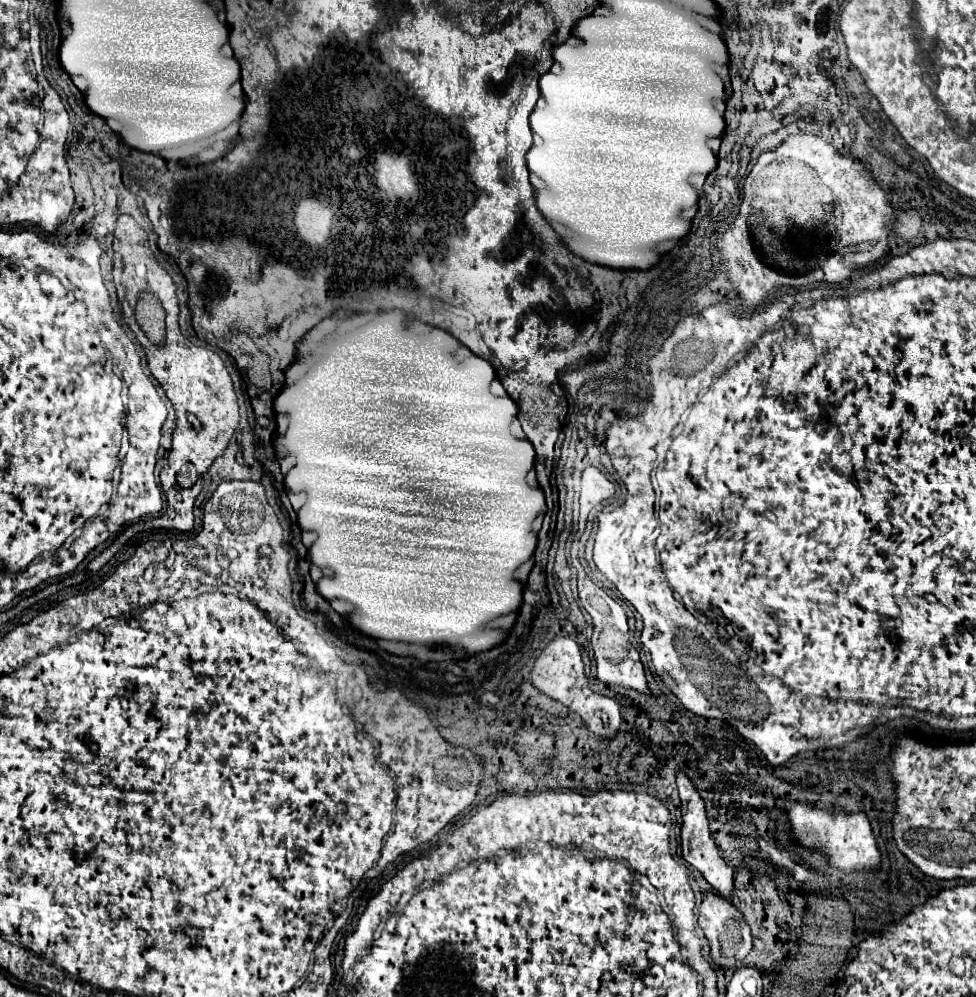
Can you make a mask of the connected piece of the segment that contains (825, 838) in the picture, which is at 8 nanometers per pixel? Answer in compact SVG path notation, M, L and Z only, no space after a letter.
M790 803L788 819L792 825L792 837L804 847L818 849L830 857L830 865L850 871L878 871L880 851L872 835L872 827L864 813L834 813L812 807L808 803Z

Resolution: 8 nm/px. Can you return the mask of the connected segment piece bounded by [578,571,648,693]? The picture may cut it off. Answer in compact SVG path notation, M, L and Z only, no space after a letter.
M578 571L578 597L580 597L584 609L590 613L592 623L594 623L594 633L592 633L590 645L594 651L594 663L596 663L598 679L604 683L610 683L610 685L624 685L624 687L632 687L640 693L648 693L640 655L630 643L626 611L612 597L608 597L608 593L604 589L594 585L586 577L586 573L582 573L582 571Z

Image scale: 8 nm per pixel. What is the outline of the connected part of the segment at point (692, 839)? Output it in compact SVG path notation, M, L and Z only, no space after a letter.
M676 771L676 787L678 787L680 799L682 799L682 821L684 821L682 823L682 833L680 833L682 857L704 875L704 879L712 885L714 891L718 891L722 897L730 897L730 893L734 889L734 871L722 859L722 851L716 847L716 843L710 835L710 825L708 825L708 819L706 819L704 801L700 797L700 793L694 789L692 781L686 777L684 771Z

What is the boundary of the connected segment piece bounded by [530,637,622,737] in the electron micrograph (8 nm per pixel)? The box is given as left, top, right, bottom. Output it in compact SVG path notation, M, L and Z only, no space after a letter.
M554 637L546 649L540 653L540 657L536 659L534 667L532 667L532 685L542 691L544 695L548 695L554 701L564 703L566 707L570 707L574 713L578 713L582 717L582 721L588 725L588 729L600 737L614 737L622 717L620 717L620 707L614 699L598 695L588 687L588 679L584 675L584 663L582 663L582 655L580 655L580 647L574 639L570 637Z

